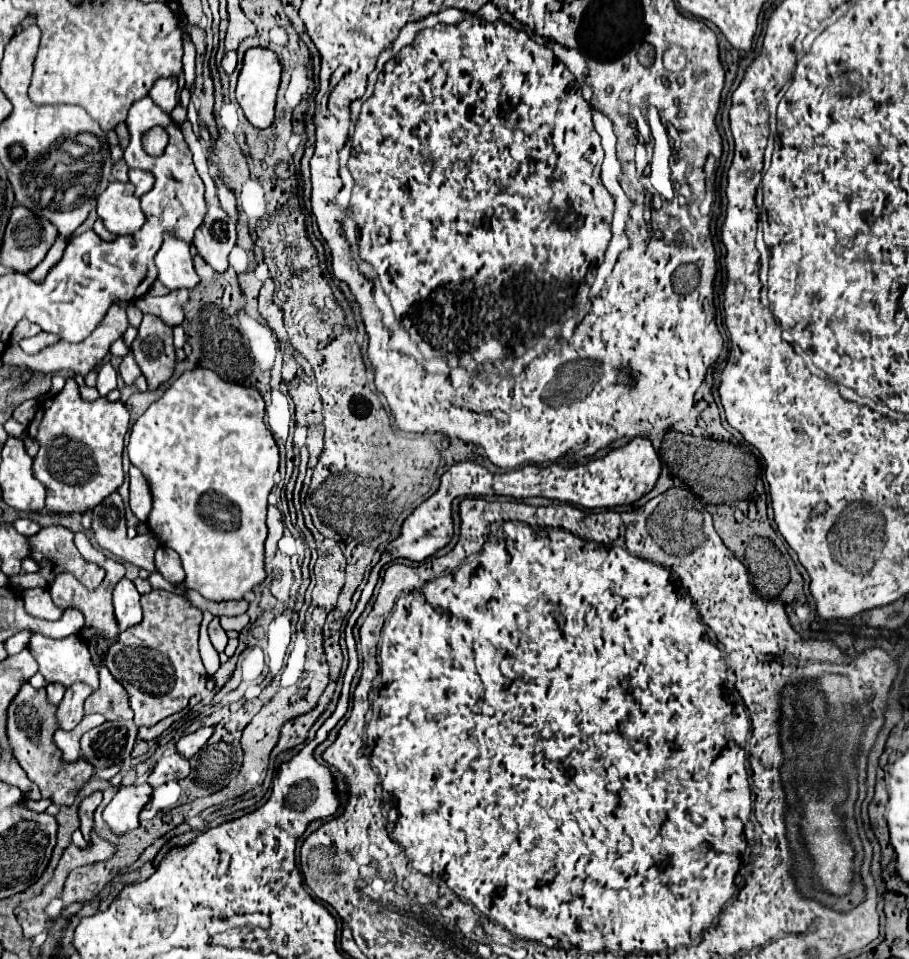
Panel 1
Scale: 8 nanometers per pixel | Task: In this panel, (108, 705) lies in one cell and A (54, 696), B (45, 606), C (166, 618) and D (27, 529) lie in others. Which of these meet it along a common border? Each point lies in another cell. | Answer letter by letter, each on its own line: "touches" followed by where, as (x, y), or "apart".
A: apart
B: apart
C: touches (123, 687)
D: apart

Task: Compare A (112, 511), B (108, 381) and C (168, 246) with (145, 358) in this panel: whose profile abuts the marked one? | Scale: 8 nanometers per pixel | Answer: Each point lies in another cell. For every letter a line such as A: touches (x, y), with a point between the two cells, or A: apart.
A: apart
B: apart
C: apart

